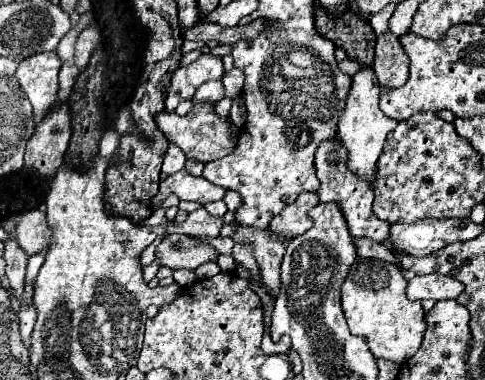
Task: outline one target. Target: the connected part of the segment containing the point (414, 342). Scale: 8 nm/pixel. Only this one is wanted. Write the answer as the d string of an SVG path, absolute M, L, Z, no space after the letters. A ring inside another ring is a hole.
M357 259L349 269L349 275L341 287L341 305L349 329L353 335L367 339L367 345L375 357L383 357L395 363L405 363L421 347L425 321L419 321L419 311L423 311L419 301L409 301L405 295L407 279L401 267L387 261ZM419 327L421 335L419 335Z

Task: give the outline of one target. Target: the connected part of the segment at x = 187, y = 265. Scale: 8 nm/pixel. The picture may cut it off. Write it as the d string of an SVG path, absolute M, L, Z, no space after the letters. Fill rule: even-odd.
M167 235L155 249L155 259L161 267L169 269L191 269L217 259L217 251L207 243L201 243L197 237L187 235Z

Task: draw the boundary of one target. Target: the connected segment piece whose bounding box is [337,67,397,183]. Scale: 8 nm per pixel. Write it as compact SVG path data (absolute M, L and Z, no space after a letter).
M361 67L353 77L351 77L351 89L345 101L345 109L339 117L339 131L337 135L341 137L343 145L349 151L347 165L351 165L351 171L359 173L365 181L371 183L375 177L375 163L383 151L383 143L387 139L387 133L397 127L395 119L387 119L383 111L379 109L379 83L371 67Z

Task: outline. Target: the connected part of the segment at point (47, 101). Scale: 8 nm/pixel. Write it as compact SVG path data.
M45 51L23 59L17 67L17 79L27 99L35 109L35 123L39 123L47 109L55 103L55 95L59 91L59 69L61 59L55 51Z

